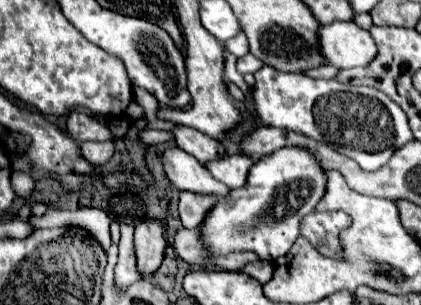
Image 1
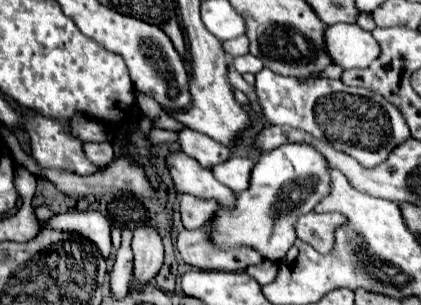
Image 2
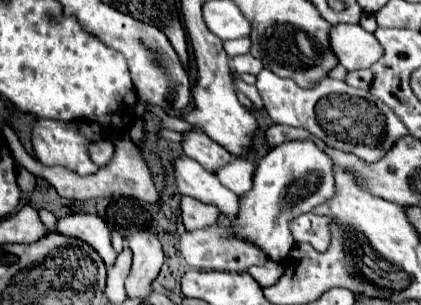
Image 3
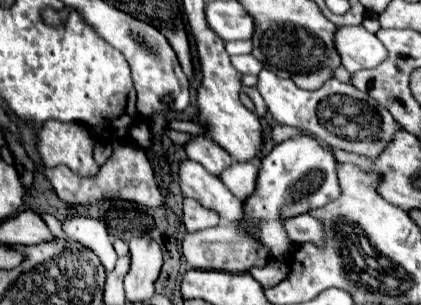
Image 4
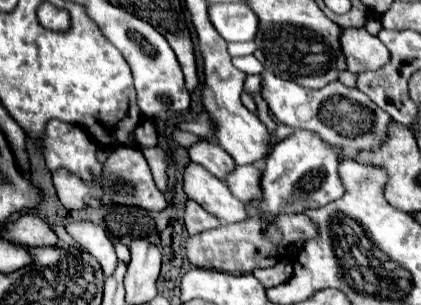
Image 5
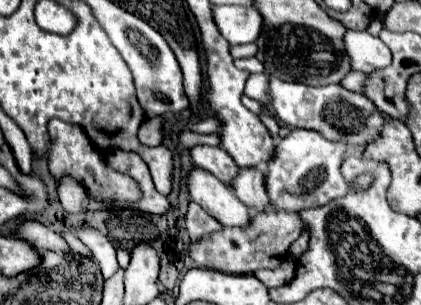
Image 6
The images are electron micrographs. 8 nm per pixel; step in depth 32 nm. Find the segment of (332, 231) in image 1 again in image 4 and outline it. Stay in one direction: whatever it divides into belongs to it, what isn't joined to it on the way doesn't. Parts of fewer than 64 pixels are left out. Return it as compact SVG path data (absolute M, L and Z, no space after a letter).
M300 214L300 216L284 220L284 228L288 232L288 238L294 244L302 244L302 242L322 244L324 242L322 222L316 220L316 218L312 218L310 214Z

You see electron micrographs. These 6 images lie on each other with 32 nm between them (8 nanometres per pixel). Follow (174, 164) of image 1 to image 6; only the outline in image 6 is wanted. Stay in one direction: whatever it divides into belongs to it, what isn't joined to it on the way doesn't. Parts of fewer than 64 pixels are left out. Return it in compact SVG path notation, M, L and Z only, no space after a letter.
M194 168L188 176L188 190L196 204L200 204L222 226L246 228L250 224L250 210L236 198L236 194L212 174Z

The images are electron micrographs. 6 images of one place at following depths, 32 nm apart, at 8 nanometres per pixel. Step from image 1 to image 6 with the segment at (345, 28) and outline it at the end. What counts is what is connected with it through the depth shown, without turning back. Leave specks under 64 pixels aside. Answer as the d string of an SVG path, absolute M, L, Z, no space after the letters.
M348 30L344 36L344 42L352 60L352 70L370 74L392 64L390 48L380 38L370 36L366 30L364 32Z

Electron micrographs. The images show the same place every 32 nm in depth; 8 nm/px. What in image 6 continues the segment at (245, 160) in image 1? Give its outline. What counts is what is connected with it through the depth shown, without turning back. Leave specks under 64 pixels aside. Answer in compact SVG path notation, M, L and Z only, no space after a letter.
M242 168L232 190L248 208L256 212L266 212L270 208L266 194L266 168Z

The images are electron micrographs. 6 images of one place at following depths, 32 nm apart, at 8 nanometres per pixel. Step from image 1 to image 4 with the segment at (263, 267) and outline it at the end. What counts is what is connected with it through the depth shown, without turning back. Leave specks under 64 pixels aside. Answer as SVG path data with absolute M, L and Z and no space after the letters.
M276 260L276 262L270 262L268 266L264 268L252 268L250 274L264 286L264 288L270 288L270 286L276 286L278 282L282 282L288 274L290 274L290 266L282 260Z

